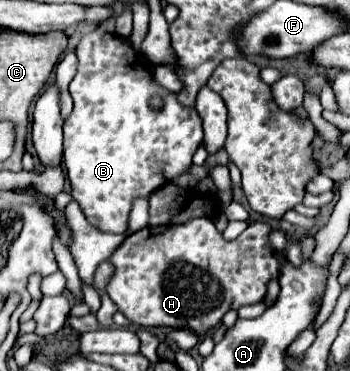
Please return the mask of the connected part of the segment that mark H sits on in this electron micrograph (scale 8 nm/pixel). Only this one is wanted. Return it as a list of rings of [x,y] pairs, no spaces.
[[[193,217],[177,225],[143,227],[131,233],[109,257],[115,271],[107,283],[107,295],[135,325],[183,327],[195,331],[197,335],[205,335],[221,323],[221,317],[229,309],[239,309],[261,301],[267,293],[267,283],[279,275],[279,259],[269,243],[269,231],[271,227],[267,223],[255,221],[249,223],[249,227],[235,241],[225,241],[213,221],[205,217]]]

